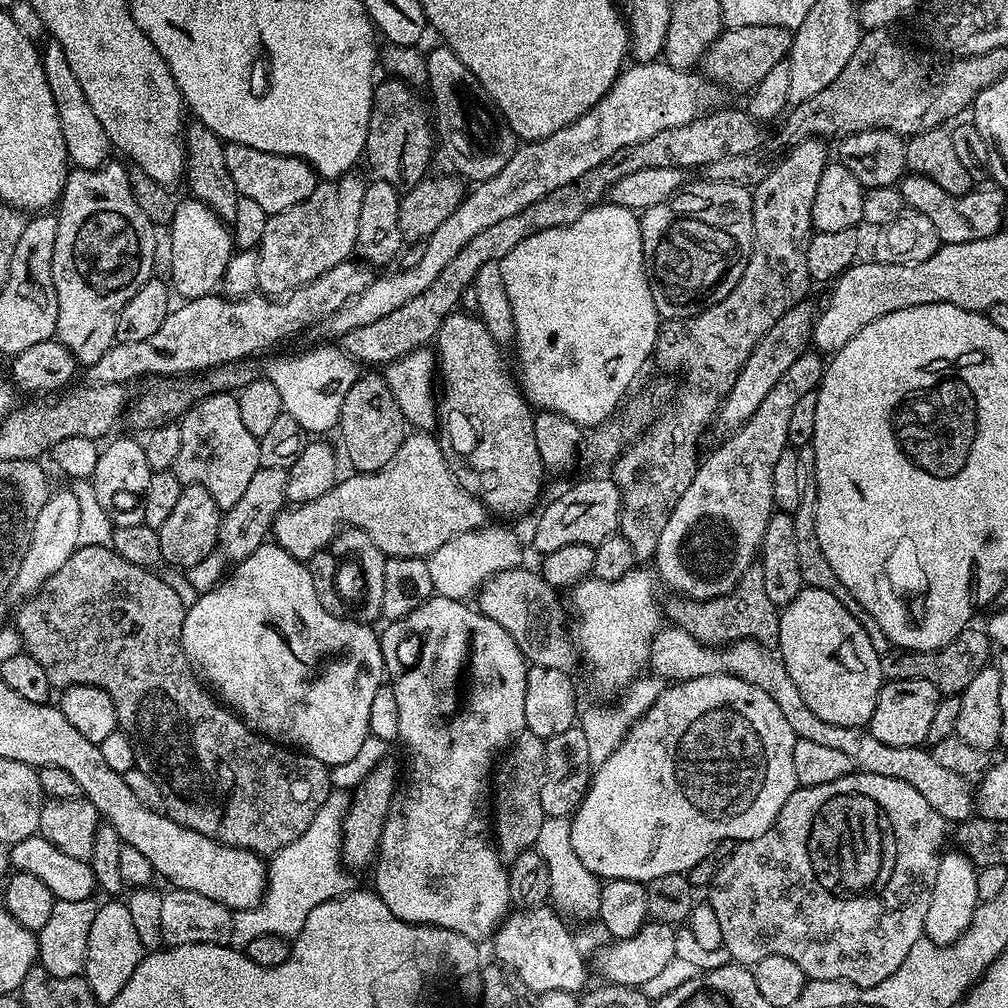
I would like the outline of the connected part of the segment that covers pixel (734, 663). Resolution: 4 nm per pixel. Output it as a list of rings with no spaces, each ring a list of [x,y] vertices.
[[[664,626],[652,638],[652,645],[648,651],[648,664],[655,675],[664,677],[665,681],[668,682],[693,680],[707,676],[742,678],[742,682],[750,682],[754,686],[758,686],[758,690],[762,690],[765,694],[770,694],[770,698],[774,698],[778,710],[782,710],[782,714],[786,714],[786,722],[790,722],[790,730],[794,730],[797,740],[814,742],[838,750],[841,754],[847,754],[852,759],[853,769],[870,774],[882,774],[882,778],[898,778],[898,782],[906,782],[906,786],[914,786],[914,790],[918,790],[918,794],[922,794],[922,798],[926,798],[926,802],[930,802],[930,806],[934,806],[934,810],[938,810],[938,814],[945,822],[971,820],[974,815],[973,785],[962,774],[954,774],[950,770],[945,770],[934,759],[927,747],[886,746],[886,742],[874,738],[874,734],[870,734],[867,727],[834,726],[834,722],[822,722],[822,718],[818,718],[818,714],[814,714],[814,710],[810,710],[810,706],[806,706],[806,698],[802,698],[802,694],[798,694],[798,686],[794,686],[794,678],[790,678],[783,660],[771,647],[759,644],[754,640],[733,640],[731,644],[713,646],[696,640],[690,634],[686,634],[686,630],[675,626]]]

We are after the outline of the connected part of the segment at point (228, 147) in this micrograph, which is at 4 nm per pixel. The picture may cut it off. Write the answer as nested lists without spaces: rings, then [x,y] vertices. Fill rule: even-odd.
[[[225,143],[226,170],[230,170],[230,178],[240,195],[258,202],[262,210],[269,214],[290,210],[290,206],[298,206],[310,194],[314,194],[318,183],[315,168],[301,156],[283,156],[270,154],[266,150],[254,150],[254,146]]]

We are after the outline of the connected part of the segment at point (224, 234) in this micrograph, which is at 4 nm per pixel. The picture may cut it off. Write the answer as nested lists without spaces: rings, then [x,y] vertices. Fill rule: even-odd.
[[[181,199],[176,205],[170,225],[172,237],[168,240],[168,264],[172,267],[170,284],[175,295],[180,295],[181,301],[213,295],[221,287],[224,271],[234,255],[234,241],[229,225],[202,201],[187,199]]]

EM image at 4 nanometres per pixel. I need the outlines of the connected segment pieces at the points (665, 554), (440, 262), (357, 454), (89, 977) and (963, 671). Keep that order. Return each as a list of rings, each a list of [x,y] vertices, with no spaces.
[[[816,350],[803,352],[790,365],[790,370],[778,378],[778,383],[770,389],[770,394],[762,398],[758,410],[750,414],[750,418],[738,431],[727,437],[725,444],[720,444],[708,457],[699,461],[690,486],[678,498],[678,502],[668,513],[668,521],[656,543],[654,565],[656,572],[673,588],[673,593],[689,600],[713,600],[733,592],[738,582],[748,569],[753,567],[760,551],[760,543],[766,534],[766,522],[770,522],[774,505],[772,503],[772,483],[774,482],[774,466],[782,455],[782,450],[789,447],[786,429],[794,405],[803,395],[815,392],[820,387],[820,379],[824,377],[826,367],[821,353]]]
[[[663,62],[633,63],[625,67],[612,89],[589,112],[582,114],[582,118],[550,134],[550,138],[521,143],[497,176],[479,181],[473,187],[476,189],[473,192],[471,189],[460,201],[454,214],[428,236],[426,254],[418,266],[396,270],[393,276],[377,275],[371,286],[350,298],[346,306],[331,316],[326,327],[340,338],[358,326],[366,326],[366,322],[384,318],[398,306],[410,302],[410,298],[418,298],[418,294],[442,274],[458,250],[462,250],[470,238],[482,234],[482,230],[511,218],[518,210],[526,210],[526,206],[538,202],[538,198],[546,198],[550,190],[558,190],[558,186],[566,186],[566,182],[582,178],[586,170],[594,170],[594,166],[606,162],[606,158],[618,154],[618,150],[646,142],[646,138],[654,138],[654,134],[662,130],[674,130],[674,126],[694,122],[707,109],[704,107],[708,104],[708,87],[709,81],[703,75],[679,72]]]
[[[362,374],[350,390],[346,390],[346,398],[342,398],[340,411],[340,440],[348,451],[348,460],[356,472],[377,472],[398,454],[398,446],[402,446],[406,435],[406,421],[402,410],[398,410],[398,402],[394,402],[394,394],[390,394],[390,386],[383,375],[368,376]]]
[[[108,900],[108,903],[101,903],[96,910],[94,921],[90,926],[88,934],[87,953],[85,954],[85,964],[83,969],[83,977],[91,988],[91,992],[95,995],[97,1003],[107,1004],[122,992],[123,986],[133,976],[134,970],[137,969],[141,961],[144,960],[146,950],[139,941],[138,933],[135,930],[134,921],[131,920],[130,910],[127,903],[120,900]]]
[[[964,627],[946,646],[936,652],[909,652],[900,650],[891,657],[892,665],[887,665],[886,676],[888,680],[909,680],[918,678],[930,682],[941,696],[959,696],[970,686],[970,681],[980,673],[983,668],[989,667],[988,655],[994,652],[994,645],[988,639],[987,631],[983,627]]]

